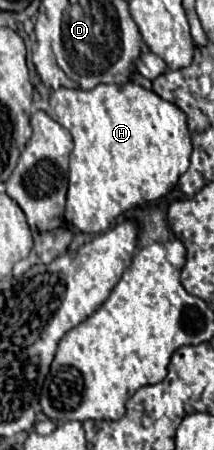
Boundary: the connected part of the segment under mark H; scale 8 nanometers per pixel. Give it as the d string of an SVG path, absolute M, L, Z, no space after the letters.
M133 82L121 86L99 84L93 90L57 88L53 90L49 102L55 112L53 118L71 132L75 142L71 152L65 218L81 232L99 234L109 230L115 218L125 210L157 200L171 192L179 176L189 168L191 138L185 114L175 104L159 98L153 90L145 90Z

